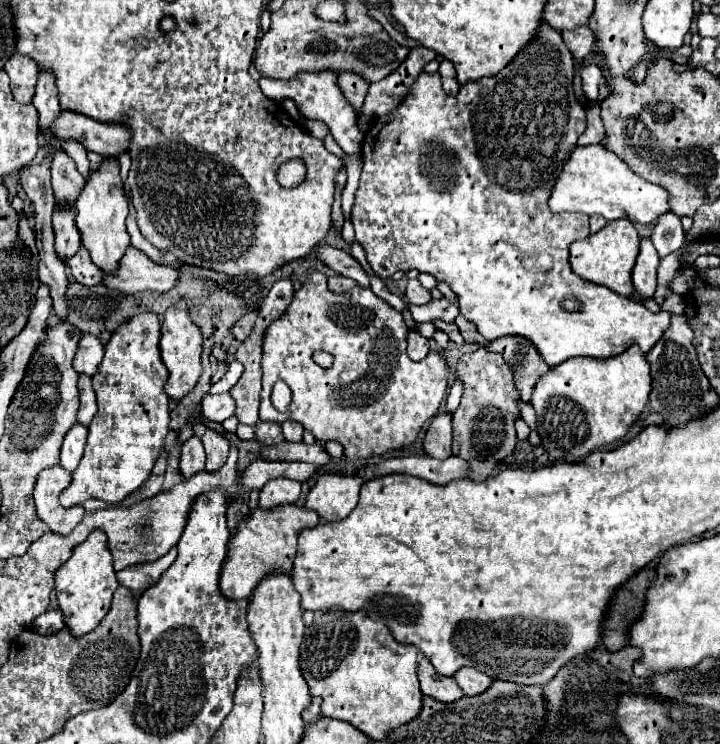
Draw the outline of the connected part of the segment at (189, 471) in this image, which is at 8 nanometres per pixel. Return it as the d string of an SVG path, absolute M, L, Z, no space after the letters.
M198 436L188 438L182 444L182 452L180 452L180 472L184 478L190 478L198 472L204 470L204 462L206 462L206 454L204 454L204 444Z

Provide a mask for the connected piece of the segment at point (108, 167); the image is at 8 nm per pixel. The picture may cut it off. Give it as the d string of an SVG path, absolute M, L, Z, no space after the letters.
M106 156L96 170L90 170L90 176L76 200L76 226L80 228L82 246L90 252L92 262L102 270L114 272L130 244L130 234L126 230L128 208L130 200L120 180L120 162L118 158Z

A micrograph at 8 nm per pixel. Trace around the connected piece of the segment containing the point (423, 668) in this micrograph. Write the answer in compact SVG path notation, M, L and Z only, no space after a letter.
M422 658L418 664L418 678L420 678L422 692L440 702L454 702L462 696L456 680L438 674L426 658Z

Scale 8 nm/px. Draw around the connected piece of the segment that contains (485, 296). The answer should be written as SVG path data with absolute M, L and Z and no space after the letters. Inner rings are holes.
M542 22L540 28L538 28L538 34L532 38L532 42L526 44L506 68L502 68L492 78L480 78L480 80L466 82L456 96L448 96L442 90L442 82L440 82L438 74L420 76L416 80L416 84L412 86L412 92L400 104L400 108L396 108L388 116L376 118L374 126L366 134L364 146L362 146L364 168L362 168L360 186L358 186L358 192L356 192L356 204L354 204L354 210L352 210L356 240L362 244L368 264L372 266L372 270L382 280L388 280L390 274L394 274L396 270L406 272L410 268L424 270L432 276L436 276L438 282L446 282L452 288L452 292L458 296L458 302L460 302L460 314L464 318L468 318L470 322L474 322L478 332L486 340L496 340L496 338L506 336L506 334L526 336L530 342L536 344L538 352L542 354L542 358L550 366L556 366L556 364L560 364L560 362L564 362L572 356L610 358L610 356L616 356L616 354L624 352L626 348L630 348L630 342L640 344L640 350L644 354L648 354L654 348L654 344L662 338L662 334L666 332L666 328L670 324L670 318L672 318L670 312L662 310L662 312L654 314L654 312L646 310L642 304L636 304L632 298L624 298L624 296L612 292L610 288L590 284L590 282L578 278L570 270L568 246L574 240L582 240L590 234L588 216L586 214L554 214L554 212L550 212L546 200L548 200L548 192L552 190L552 180L556 180L560 168L566 164L568 156L576 148L578 136L586 130L584 106L578 102L578 98L574 94L574 88L572 88L574 66L576 66L574 56L566 48L566 44L562 40L562 34L554 28L550 28L546 22ZM516 144L520 144L520 180L516 180L516 172L512 172L512 168L508 168L508 164L512 164L512 148L516 148Z

